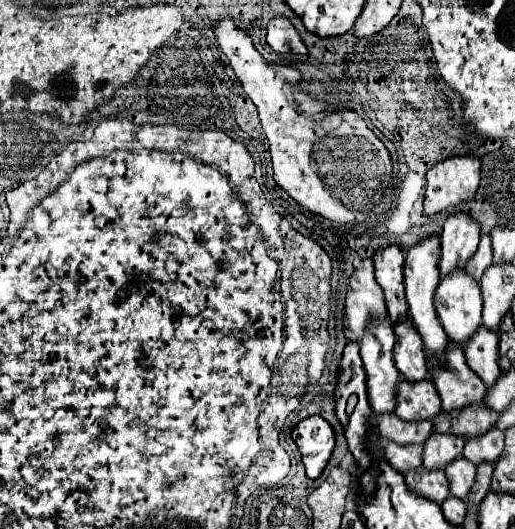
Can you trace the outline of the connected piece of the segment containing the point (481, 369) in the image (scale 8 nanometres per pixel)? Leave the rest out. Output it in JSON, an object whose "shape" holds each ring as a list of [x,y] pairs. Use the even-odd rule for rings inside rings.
{"shape":[[[485,326],[479,328],[479,334],[471,338],[465,346],[465,358],[469,368],[485,382],[485,386],[493,386],[499,378],[499,336]]]}

